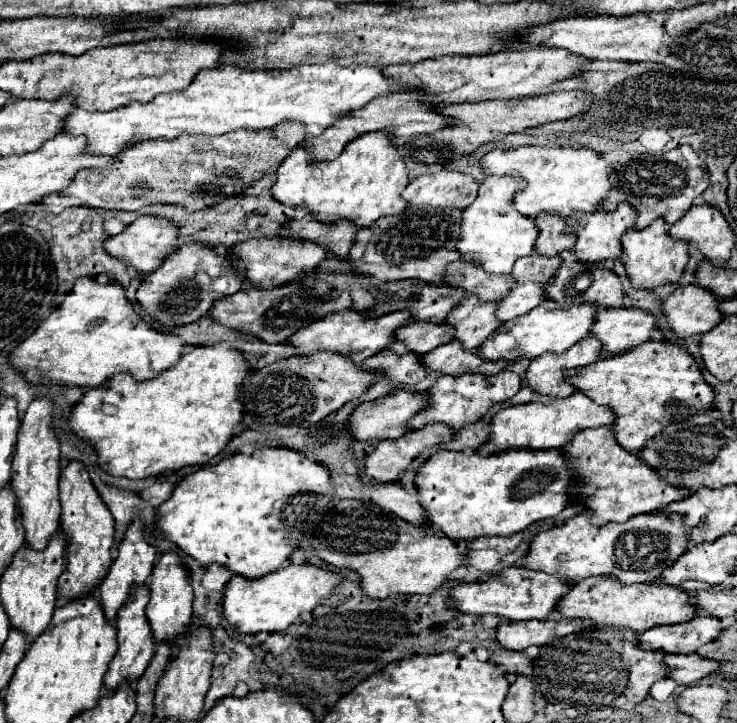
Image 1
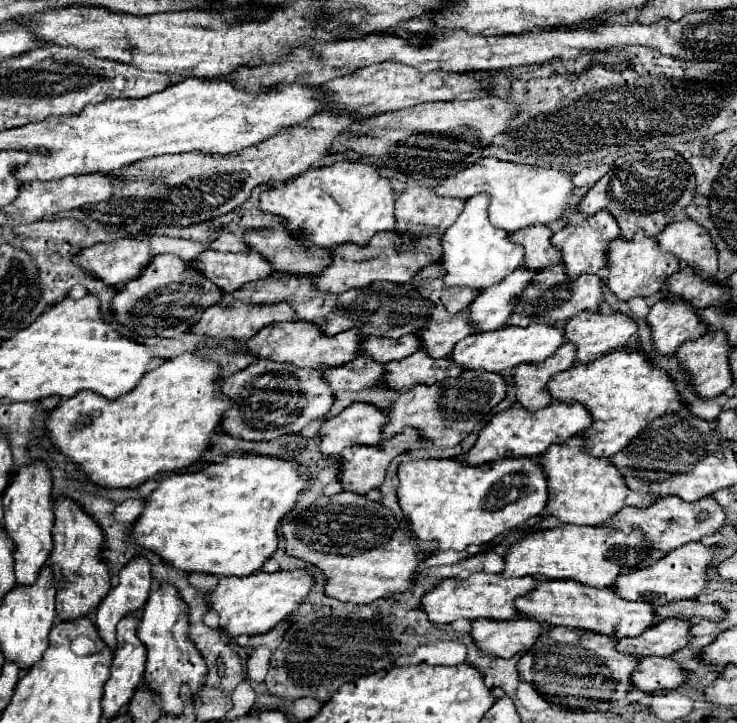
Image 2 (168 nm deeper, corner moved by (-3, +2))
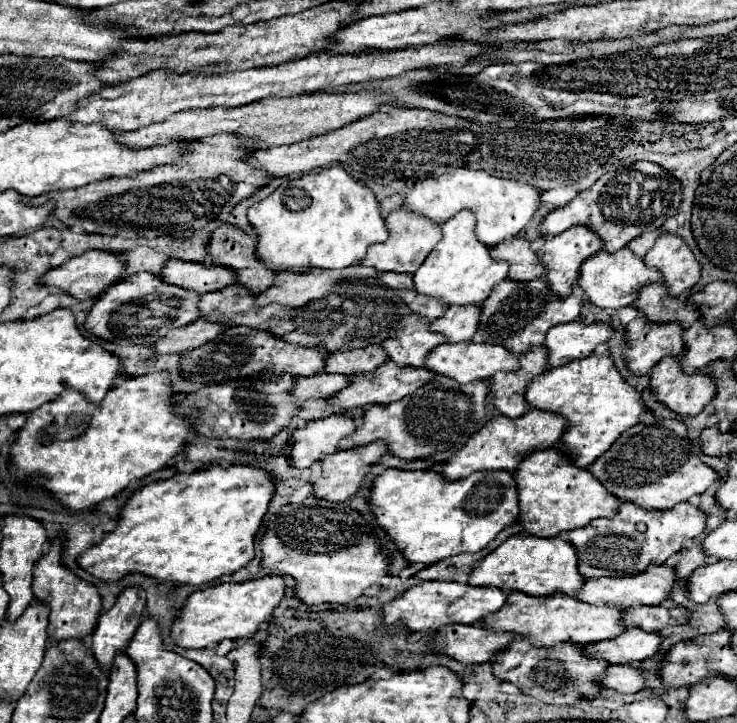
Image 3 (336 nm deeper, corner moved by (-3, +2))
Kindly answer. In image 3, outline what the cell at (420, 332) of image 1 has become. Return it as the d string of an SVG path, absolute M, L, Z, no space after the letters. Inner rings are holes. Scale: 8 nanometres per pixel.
M374 344L372 348L360 348L360 350L336 350L326 356L324 372L352 376L358 372L372 372L382 362L386 362L384 352L380 352L380 346Z

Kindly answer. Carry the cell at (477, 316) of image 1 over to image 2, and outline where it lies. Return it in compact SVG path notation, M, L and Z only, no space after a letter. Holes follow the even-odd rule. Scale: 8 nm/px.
M442 304L434 306L428 324L422 328L422 348L432 358L450 356L456 342L474 334L474 328L466 314L468 310L450 316Z

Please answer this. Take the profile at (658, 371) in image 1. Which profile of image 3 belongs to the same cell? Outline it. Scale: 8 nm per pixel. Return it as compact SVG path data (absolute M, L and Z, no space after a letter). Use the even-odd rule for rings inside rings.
M590 354L582 360L546 370L526 386L524 398L530 408L554 412L568 420L562 434L562 446L578 468L592 464L600 452L606 452L612 446L612 440L616 440L620 432L634 426L640 414L646 412L640 392L620 376L608 354Z

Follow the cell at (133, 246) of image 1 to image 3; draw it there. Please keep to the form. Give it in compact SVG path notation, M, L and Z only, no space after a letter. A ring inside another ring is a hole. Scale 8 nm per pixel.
M88 250L82 256L70 258L62 266L48 270L40 278L40 284L54 286L54 288L66 292L68 296L74 296L76 300L88 300L88 298L100 296L108 286L112 286L116 280L120 280L122 272L124 272L124 262L122 262L122 256L120 254L102 252L102 250Z

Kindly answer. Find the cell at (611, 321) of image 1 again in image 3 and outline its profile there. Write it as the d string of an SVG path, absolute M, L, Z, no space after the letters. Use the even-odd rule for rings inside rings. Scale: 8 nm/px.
M574 320L568 324L558 324L546 334L544 340L548 352L548 366L556 368L572 360L580 360L592 354L594 348L598 344L604 344L612 334L612 326L602 322L584 324L582 320Z

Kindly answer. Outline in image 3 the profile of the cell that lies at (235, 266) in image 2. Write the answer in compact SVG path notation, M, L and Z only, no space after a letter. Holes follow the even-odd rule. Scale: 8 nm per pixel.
M168 260L160 270L160 278L166 284L174 284L198 294L216 292L232 284L232 272L228 272L228 268L208 268L204 264L182 260Z

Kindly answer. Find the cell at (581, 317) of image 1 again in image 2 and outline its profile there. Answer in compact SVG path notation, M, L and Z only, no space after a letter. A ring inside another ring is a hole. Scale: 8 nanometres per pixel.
M534 322L526 328L504 326L500 330L478 332L478 334L472 334L472 336L460 340L456 344L456 348L452 350L452 360L456 364L460 364L460 368L472 368L472 370L484 368L488 372L506 372L518 364L546 360L564 342L566 342L566 330L562 326L548 326L548 324L538 324L538 322Z

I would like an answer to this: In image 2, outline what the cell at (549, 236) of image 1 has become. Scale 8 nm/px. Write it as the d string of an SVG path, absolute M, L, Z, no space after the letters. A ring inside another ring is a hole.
M532 224L512 234L512 240L524 244L524 266L544 270L562 260L562 252L550 242L552 230L544 224Z

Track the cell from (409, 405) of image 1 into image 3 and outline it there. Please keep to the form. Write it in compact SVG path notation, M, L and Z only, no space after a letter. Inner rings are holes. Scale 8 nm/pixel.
M334 414L322 420L306 422L306 426L292 432L290 444L290 466L294 468L308 468L322 454L332 454L338 450L338 442L354 432L354 420Z

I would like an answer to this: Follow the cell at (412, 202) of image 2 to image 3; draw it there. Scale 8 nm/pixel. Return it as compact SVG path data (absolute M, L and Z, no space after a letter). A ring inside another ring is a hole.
M396 208L386 218L386 228L388 228L388 240L382 244L372 244L372 248L368 248L364 260L360 262L362 266L372 266L380 272L414 274L428 256L428 252L436 246L436 240L440 240L438 224L428 224L424 216L412 216L412 212L404 212L404 208Z

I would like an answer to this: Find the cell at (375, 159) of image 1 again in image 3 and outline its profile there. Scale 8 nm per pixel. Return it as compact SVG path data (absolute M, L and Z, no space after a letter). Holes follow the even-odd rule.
M332 166L328 170L322 170L320 174L306 174L280 184L268 198L256 202L248 210L248 220L258 236L256 258L274 272L308 272L310 268L348 268L364 258L368 246L384 242L388 238L388 230L384 228L384 218L380 216L380 204L374 198L374 192L364 184L356 182L352 176L348 176L340 166Z

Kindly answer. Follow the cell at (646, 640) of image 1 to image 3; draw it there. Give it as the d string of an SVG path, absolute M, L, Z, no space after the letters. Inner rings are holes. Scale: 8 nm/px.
M640 628L624 630L620 636L584 646L584 656L600 658L608 664L630 664L650 658L660 646L660 634Z

